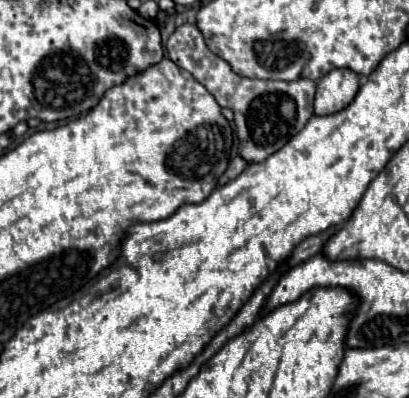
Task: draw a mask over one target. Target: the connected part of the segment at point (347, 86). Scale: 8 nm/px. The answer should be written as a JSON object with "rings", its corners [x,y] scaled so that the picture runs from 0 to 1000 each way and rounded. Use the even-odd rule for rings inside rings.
{"rings":[[[814,173],[780,209],[765,259],[770,289],[814,289],[868,249],[878,229],[878,188],[858,173]]]}

